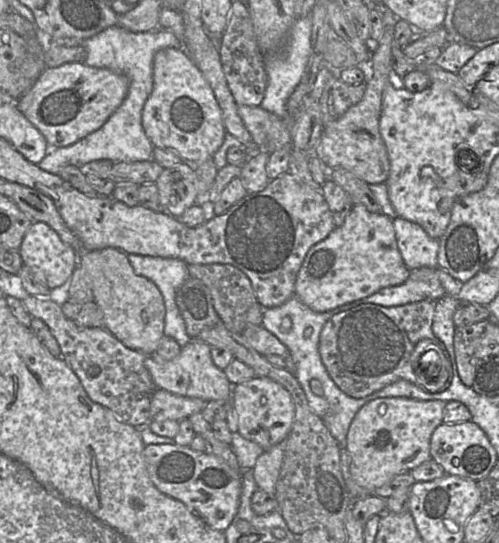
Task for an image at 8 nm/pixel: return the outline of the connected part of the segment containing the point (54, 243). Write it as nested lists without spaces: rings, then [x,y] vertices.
[[[34,222],[27,230],[19,247],[23,266],[30,268],[34,278],[49,289],[67,288],[78,267],[78,251],[63,242],[58,233],[43,222]]]

